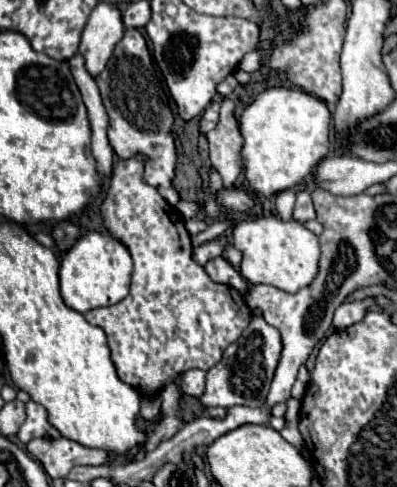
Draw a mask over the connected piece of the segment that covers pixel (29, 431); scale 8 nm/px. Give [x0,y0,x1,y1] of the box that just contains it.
[18,401,52,443]

